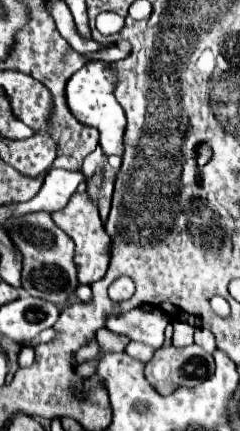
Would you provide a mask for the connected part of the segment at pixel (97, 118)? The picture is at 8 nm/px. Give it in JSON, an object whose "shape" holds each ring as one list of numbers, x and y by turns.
{"shape":[[103,61,85,63,77,73,73,73,73,77,67,83,67,105,79,123,95,127,99,131,99,145,103,147,105,155,121,157,124,152,126,116,113,95,113,87,115,87,115,75,111,73,111,63]]}

